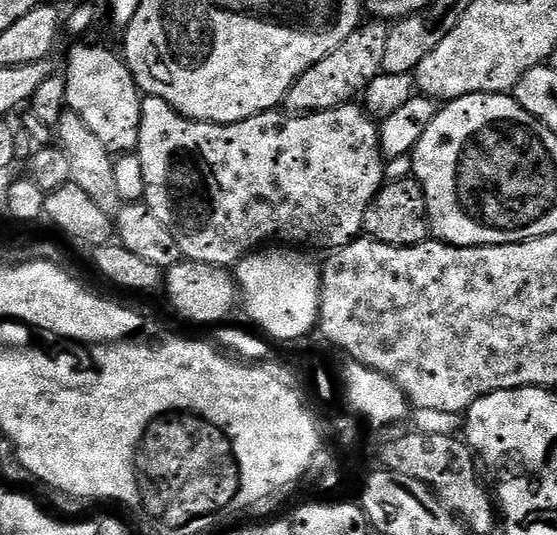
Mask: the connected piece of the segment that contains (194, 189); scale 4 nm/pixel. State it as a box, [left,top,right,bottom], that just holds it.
[135,96,386,269]

